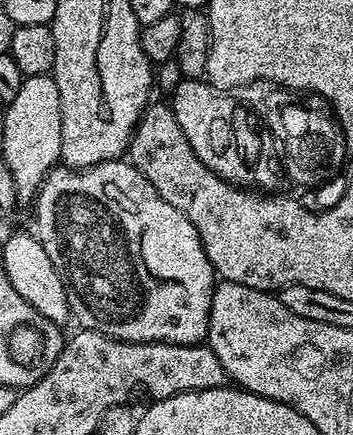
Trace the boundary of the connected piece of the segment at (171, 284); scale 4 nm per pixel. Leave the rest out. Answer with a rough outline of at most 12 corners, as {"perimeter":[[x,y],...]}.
{"perimeter":[[129,161],[59,164],[33,233],[81,329],[196,346],[216,285]]}

